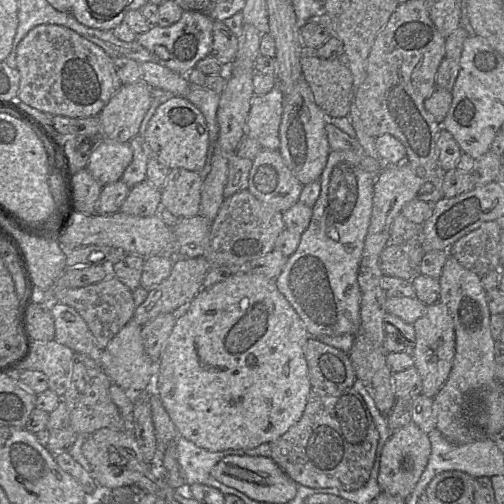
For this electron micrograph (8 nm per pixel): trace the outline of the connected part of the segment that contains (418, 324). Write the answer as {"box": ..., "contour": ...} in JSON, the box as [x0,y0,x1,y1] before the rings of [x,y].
{"box":[409,302,455,397],"contour":[[[441,302],[427,305],[426,313],[413,323],[415,329],[415,345],[409,349],[414,359],[421,380],[421,394],[434,397],[446,382],[455,356],[454,321],[447,308]]]}

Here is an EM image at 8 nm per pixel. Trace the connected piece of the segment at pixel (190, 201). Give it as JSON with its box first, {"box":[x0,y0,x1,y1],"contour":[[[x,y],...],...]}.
{"box":[161,168,203,218],"contour":[[[184,168],[170,169],[161,190],[161,204],[178,218],[200,212],[203,178],[199,172]]]}

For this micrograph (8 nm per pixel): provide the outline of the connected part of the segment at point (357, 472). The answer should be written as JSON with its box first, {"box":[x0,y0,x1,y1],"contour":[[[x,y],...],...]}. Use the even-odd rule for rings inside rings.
{"box":[269,388,379,491],"contour":[[[353,388],[339,395],[321,395],[311,390],[299,421],[276,441],[269,443],[272,460],[297,484],[309,488],[355,491],[369,480],[375,462],[379,433],[363,397]]]}

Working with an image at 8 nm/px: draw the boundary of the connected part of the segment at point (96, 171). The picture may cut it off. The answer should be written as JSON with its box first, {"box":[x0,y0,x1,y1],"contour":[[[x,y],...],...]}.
{"box":[86,139,132,186],"contour":[[[100,139],[90,155],[86,169],[104,186],[121,179],[132,157],[129,142]]]}

